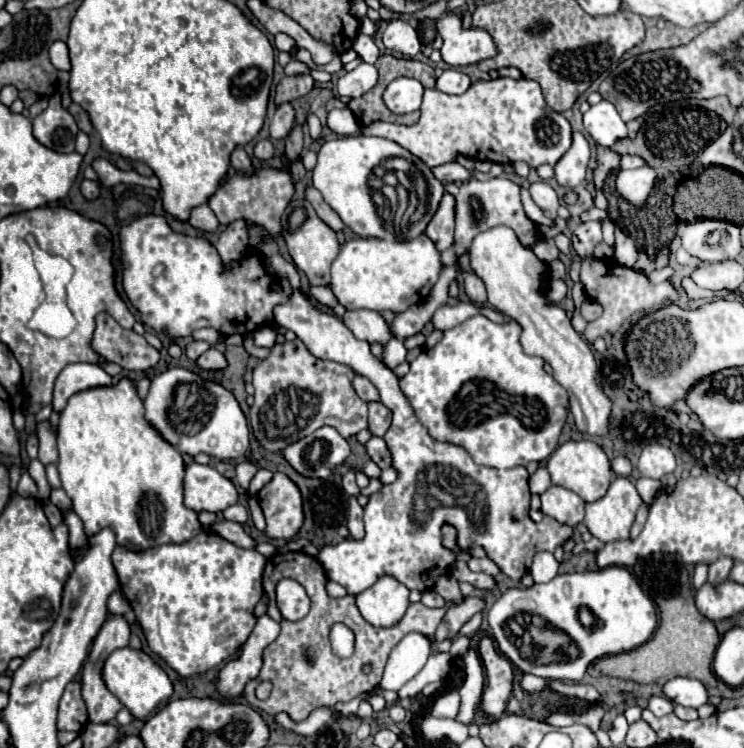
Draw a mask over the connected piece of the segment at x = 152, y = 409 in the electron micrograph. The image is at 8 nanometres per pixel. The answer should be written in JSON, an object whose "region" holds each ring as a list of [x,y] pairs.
{"region":[[[170,368],[162,374],[158,374],[156,378],[152,378],[150,382],[150,390],[148,396],[144,398],[144,418],[146,422],[158,430],[158,434],[172,446],[176,446],[178,452],[182,454],[208,454],[212,458],[218,460],[234,460],[246,454],[248,450],[248,442],[250,442],[250,430],[248,430],[248,422],[244,412],[240,410],[236,398],[232,396],[232,392],[228,392],[224,386],[216,384],[216,382],[208,382],[202,380],[198,374],[184,370],[184,368]]]}

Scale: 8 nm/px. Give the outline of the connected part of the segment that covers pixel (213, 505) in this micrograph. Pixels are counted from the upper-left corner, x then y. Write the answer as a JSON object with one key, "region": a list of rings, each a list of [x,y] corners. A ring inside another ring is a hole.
{"region":[[[188,464],[184,470],[184,506],[196,512],[208,510],[208,512],[224,512],[230,504],[238,502],[238,490],[234,486],[232,480],[224,478],[220,472],[216,472],[216,468],[208,466],[208,464]]]}

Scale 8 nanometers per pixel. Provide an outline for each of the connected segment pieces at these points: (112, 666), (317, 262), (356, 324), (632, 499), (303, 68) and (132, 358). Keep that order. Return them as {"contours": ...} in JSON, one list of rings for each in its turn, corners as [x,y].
{"contours":[[[[132,648],[114,650],[104,662],[102,678],[108,690],[124,704],[124,708],[130,710],[134,720],[146,720],[160,704],[166,704],[174,692],[168,674],[158,666],[158,662],[152,660],[148,654]]],[[[294,200],[290,204],[292,210],[302,210],[302,222],[294,228],[290,226],[290,218],[284,218],[284,224],[282,224],[282,238],[288,246],[288,252],[296,264],[296,268],[300,268],[308,282],[314,284],[314,286],[326,286],[330,282],[330,264],[334,262],[334,258],[338,256],[338,250],[340,250],[340,244],[338,244],[338,238],[336,238],[336,232],[322,224],[322,220],[318,220],[318,214],[314,212],[312,204],[308,200]]],[[[348,310],[342,316],[342,322],[358,340],[366,340],[370,344],[372,342],[386,344],[392,338],[388,324],[374,310]]],[[[614,478],[604,498],[586,504],[584,524],[602,542],[626,540],[642,498],[628,478]]],[[[290,60],[290,62],[284,66],[284,74],[286,74],[286,76],[310,74],[310,68],[308,68],[308,64],[304,64],[304,62],[300,62],[300,60]]],[[[102,314],[96,320],[96,332],[92,348],[106,360],[120,364],[124,370],[144,372],[154,368],[160,360],[160,352],[152,348],[144,336],[134,330],[122,328],[114,318]]]]}

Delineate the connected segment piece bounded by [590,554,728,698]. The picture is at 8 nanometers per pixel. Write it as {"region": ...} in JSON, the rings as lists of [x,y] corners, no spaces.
{"region":[[[660,554],[660,558],[656,560],[646,558],[646,560],[636,562],[634,566],[630,566],[630,572],[640,582],[644,592],[652,598],[652,602],[656,602],[658,616],[660,616],[658,628],[646,644],[630,652],[604,656],[590,666],[590,672],[592,674],[600,672],[604,676],[616,676],[616,678],[644,682],[644,684],[654,682],[658,686],[670,680],[670,676],[686,676],[686,678],[700,680],[706,686],[710,696],[724,698],[728,686],[722,680],[718,680],[716,674],[712,674],[712,660],[714,660],[714,652],[718,648],[720,638],[718,638],[714,622],[706,620],[694,604],[690,578],[682,560],[678,560],[678,556]]]}

